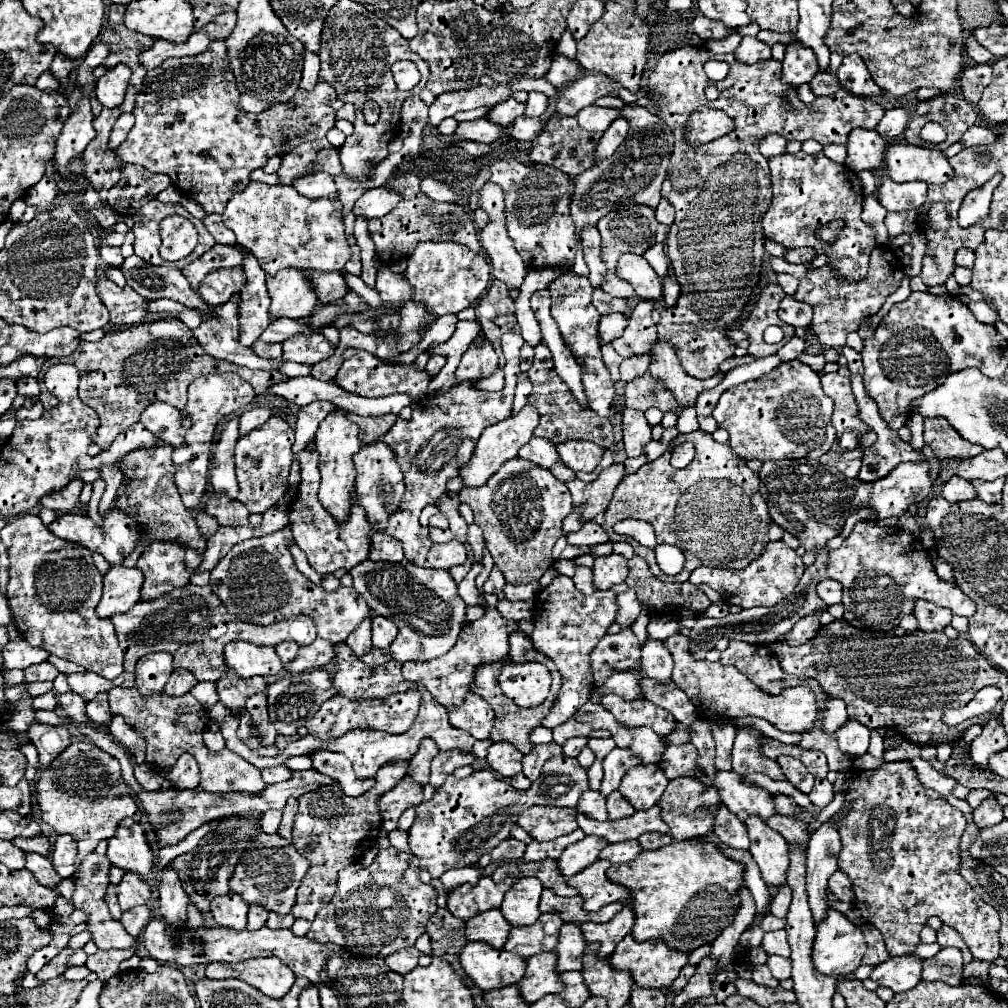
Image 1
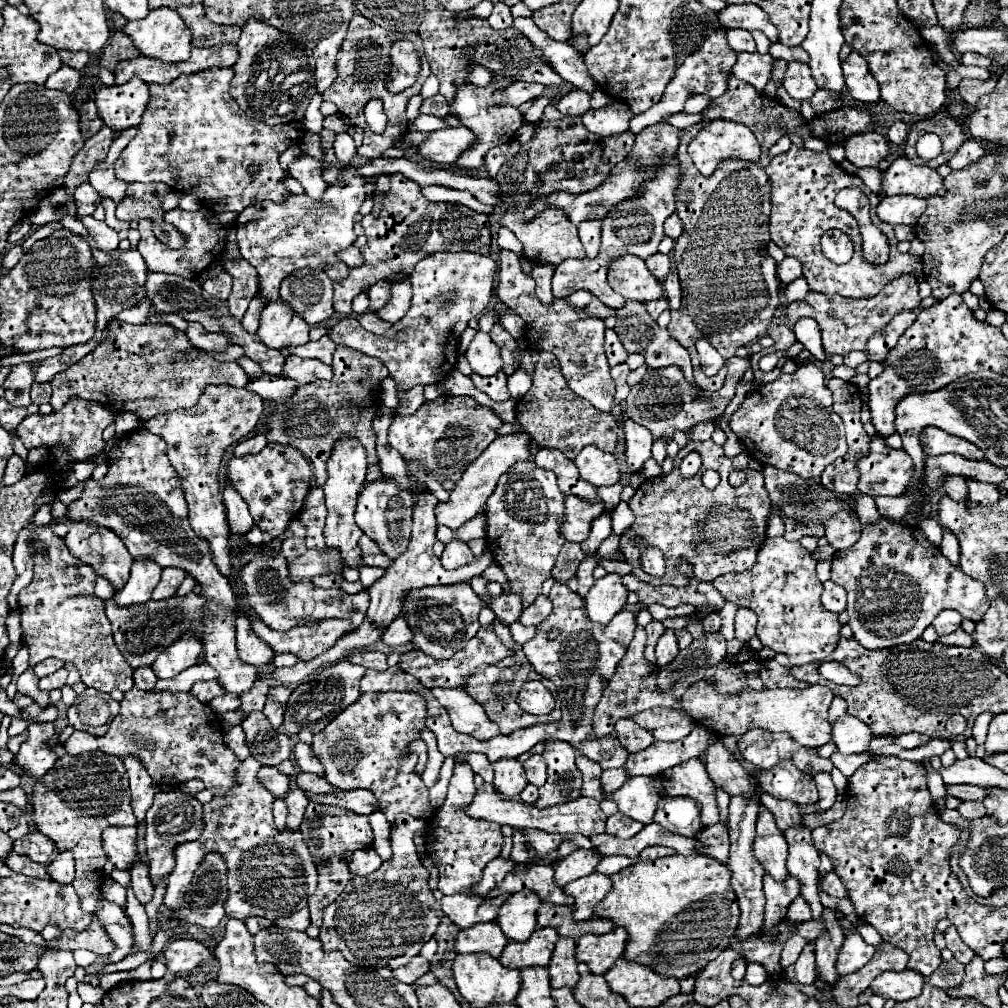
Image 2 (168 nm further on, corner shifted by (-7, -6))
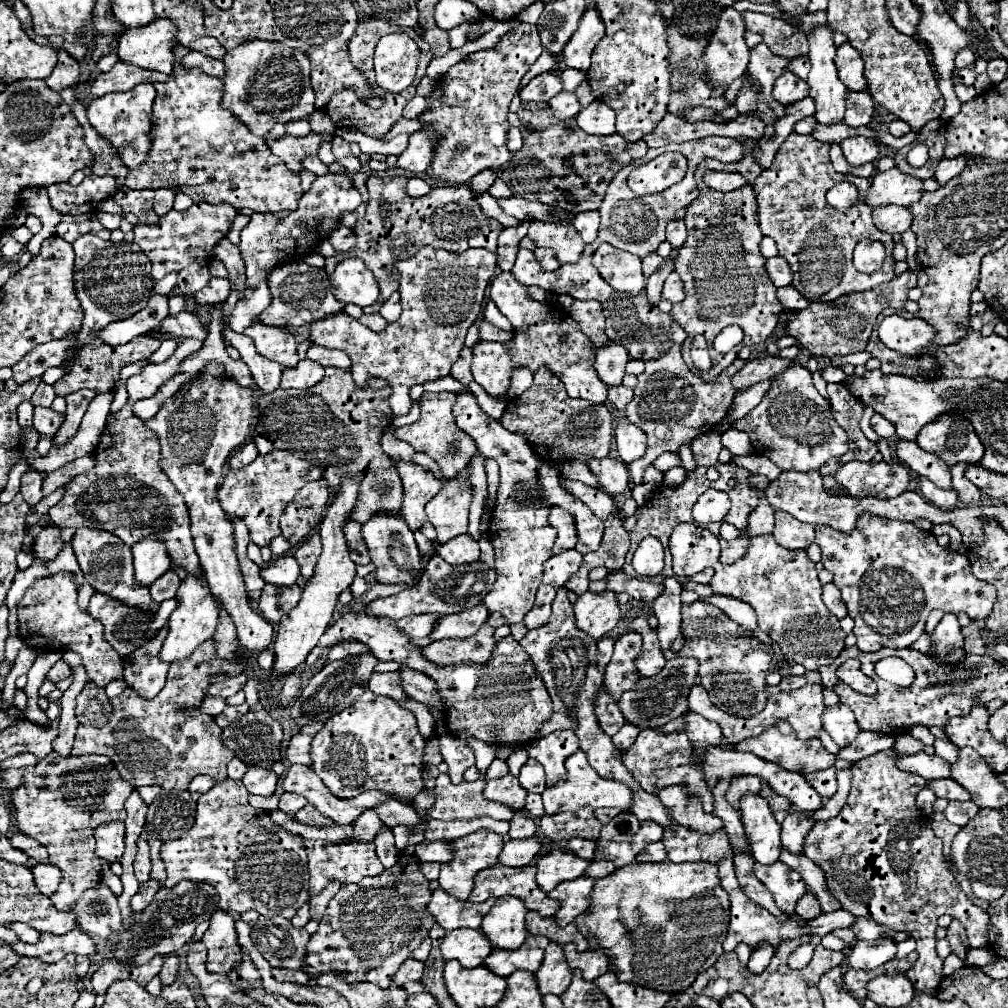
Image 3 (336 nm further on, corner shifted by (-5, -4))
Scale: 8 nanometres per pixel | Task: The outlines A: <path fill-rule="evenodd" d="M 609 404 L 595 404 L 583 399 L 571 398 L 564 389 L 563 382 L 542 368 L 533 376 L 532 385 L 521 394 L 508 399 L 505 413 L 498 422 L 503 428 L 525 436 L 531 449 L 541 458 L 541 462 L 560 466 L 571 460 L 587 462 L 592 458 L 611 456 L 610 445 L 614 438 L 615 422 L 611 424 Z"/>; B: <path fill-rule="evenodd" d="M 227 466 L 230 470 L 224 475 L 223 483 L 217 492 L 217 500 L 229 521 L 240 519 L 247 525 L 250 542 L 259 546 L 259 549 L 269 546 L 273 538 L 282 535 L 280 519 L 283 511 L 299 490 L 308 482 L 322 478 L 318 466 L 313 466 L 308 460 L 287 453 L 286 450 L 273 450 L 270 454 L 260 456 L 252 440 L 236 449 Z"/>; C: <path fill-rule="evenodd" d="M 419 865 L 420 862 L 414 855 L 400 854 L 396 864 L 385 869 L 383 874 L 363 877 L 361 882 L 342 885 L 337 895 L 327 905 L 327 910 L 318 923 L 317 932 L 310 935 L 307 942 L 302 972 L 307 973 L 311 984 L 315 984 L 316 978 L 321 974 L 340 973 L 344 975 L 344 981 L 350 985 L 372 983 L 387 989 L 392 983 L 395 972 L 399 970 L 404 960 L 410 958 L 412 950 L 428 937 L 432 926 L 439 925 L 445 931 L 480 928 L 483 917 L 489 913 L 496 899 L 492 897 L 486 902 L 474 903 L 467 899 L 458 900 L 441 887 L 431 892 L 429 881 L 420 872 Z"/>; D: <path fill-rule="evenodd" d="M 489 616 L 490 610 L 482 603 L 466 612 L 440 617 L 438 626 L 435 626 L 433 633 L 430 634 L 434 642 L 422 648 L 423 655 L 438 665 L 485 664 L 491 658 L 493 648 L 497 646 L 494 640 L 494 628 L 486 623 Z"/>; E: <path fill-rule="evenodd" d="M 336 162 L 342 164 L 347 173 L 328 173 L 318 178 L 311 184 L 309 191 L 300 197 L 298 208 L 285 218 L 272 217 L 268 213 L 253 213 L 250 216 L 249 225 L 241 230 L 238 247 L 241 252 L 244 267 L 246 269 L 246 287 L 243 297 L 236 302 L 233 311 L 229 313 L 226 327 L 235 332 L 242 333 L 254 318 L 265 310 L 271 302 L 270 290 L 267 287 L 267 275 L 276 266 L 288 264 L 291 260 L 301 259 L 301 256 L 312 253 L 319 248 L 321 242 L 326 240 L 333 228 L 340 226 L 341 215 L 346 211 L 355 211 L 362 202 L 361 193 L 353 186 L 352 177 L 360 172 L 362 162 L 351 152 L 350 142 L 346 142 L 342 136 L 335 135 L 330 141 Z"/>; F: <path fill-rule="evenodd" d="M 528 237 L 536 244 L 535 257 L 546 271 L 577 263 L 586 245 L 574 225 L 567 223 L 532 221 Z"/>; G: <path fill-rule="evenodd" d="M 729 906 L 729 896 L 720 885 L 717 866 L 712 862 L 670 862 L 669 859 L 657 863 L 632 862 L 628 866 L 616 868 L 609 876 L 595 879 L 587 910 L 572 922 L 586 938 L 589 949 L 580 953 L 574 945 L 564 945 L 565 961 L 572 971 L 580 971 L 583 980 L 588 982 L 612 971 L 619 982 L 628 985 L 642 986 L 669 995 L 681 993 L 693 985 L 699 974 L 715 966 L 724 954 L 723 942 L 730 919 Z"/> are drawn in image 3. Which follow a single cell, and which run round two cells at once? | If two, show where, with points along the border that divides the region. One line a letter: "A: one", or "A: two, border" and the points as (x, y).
A: one
B: two, border (259, 455), (241, 468), (230, 469)
C: two, border (432, 892), (426, 904), (426, 911), (435, 920), (436, 924)
D: two, border (486, 623), (469, 636), (444, 637), (434, 641)
E: one
F: two, border (537, 247), (551, 248), (556, 259), (561, 264)
G: two, border (589, 949), (601, 950), (609, 960), (608, 968), (610, 970)

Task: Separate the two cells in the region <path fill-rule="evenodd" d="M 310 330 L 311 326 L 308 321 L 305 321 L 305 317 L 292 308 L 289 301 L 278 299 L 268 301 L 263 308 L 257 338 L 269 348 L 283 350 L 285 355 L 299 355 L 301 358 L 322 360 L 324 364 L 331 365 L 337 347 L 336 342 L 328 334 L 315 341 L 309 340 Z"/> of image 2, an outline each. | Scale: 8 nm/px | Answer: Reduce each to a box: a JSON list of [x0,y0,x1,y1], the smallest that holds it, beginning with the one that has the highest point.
[[257,299,310,350],[283,334,336,365]]

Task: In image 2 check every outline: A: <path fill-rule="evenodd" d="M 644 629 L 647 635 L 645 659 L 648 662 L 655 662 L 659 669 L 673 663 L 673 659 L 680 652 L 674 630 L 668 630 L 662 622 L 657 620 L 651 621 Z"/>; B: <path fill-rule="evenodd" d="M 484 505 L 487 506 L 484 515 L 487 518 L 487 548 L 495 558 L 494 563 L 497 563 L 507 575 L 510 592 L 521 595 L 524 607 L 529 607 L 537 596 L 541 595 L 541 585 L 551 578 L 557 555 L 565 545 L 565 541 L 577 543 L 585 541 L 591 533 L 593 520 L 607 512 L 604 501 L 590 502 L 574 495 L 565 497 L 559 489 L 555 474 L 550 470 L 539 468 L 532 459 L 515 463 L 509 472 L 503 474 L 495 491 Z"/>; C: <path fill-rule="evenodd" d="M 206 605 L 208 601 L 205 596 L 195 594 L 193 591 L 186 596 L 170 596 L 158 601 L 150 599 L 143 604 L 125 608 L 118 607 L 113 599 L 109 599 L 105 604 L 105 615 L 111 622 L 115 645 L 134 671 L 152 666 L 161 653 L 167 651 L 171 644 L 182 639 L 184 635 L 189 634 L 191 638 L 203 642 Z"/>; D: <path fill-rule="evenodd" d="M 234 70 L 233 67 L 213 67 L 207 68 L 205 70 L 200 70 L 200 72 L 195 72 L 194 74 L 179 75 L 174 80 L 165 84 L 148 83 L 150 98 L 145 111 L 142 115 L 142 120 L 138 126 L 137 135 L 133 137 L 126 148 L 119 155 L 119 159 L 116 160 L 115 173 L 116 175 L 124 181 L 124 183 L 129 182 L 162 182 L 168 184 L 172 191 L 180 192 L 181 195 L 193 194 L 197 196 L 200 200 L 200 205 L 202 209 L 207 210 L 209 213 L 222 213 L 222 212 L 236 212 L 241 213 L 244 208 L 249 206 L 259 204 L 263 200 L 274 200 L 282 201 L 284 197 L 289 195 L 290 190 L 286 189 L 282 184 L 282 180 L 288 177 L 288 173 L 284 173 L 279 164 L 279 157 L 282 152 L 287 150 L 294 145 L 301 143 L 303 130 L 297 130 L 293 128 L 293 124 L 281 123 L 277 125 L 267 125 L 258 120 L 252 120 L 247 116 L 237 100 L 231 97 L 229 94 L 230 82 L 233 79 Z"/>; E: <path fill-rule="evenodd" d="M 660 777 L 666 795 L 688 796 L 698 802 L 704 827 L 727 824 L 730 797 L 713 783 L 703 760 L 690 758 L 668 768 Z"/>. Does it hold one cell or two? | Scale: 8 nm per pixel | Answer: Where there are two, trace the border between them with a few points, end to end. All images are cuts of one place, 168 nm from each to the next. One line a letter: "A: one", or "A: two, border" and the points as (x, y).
A: two, border (667, 630), (655, 644), (655, 661)
B: two, border (566, 497), (564, 499), (563, 523), (561, 525), (561, 533), (566, 540)
C: one
D: one
E: two, border (717, 788), (715, 790), (715, 801), (720, 822)

